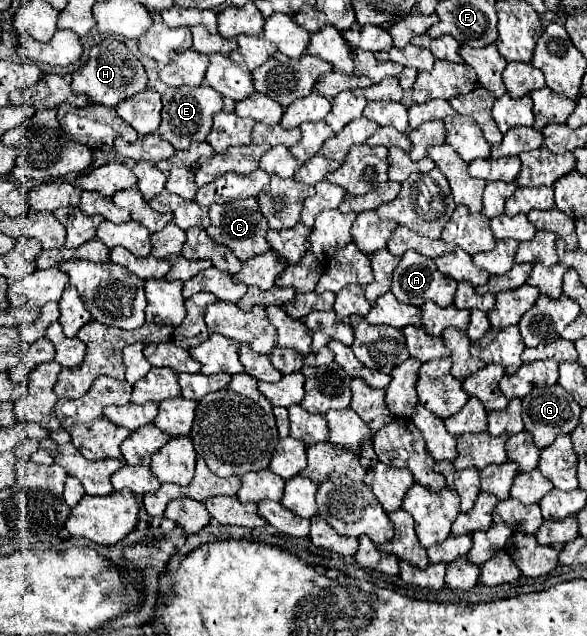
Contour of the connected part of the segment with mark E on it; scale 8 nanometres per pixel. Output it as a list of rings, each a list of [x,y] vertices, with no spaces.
[[[201,84],[197,88],[189,86],[167,88],[167,92],[163,94],[163,110],[161,110],[163,120],[157,128],[159,136],[171,142],[175,150],[187,150],[191,142],[203,142],[207,138],[207,134],[211,132],[213,114],[217,114],[221,108],[223,108],[223,96],[207,84]]]

